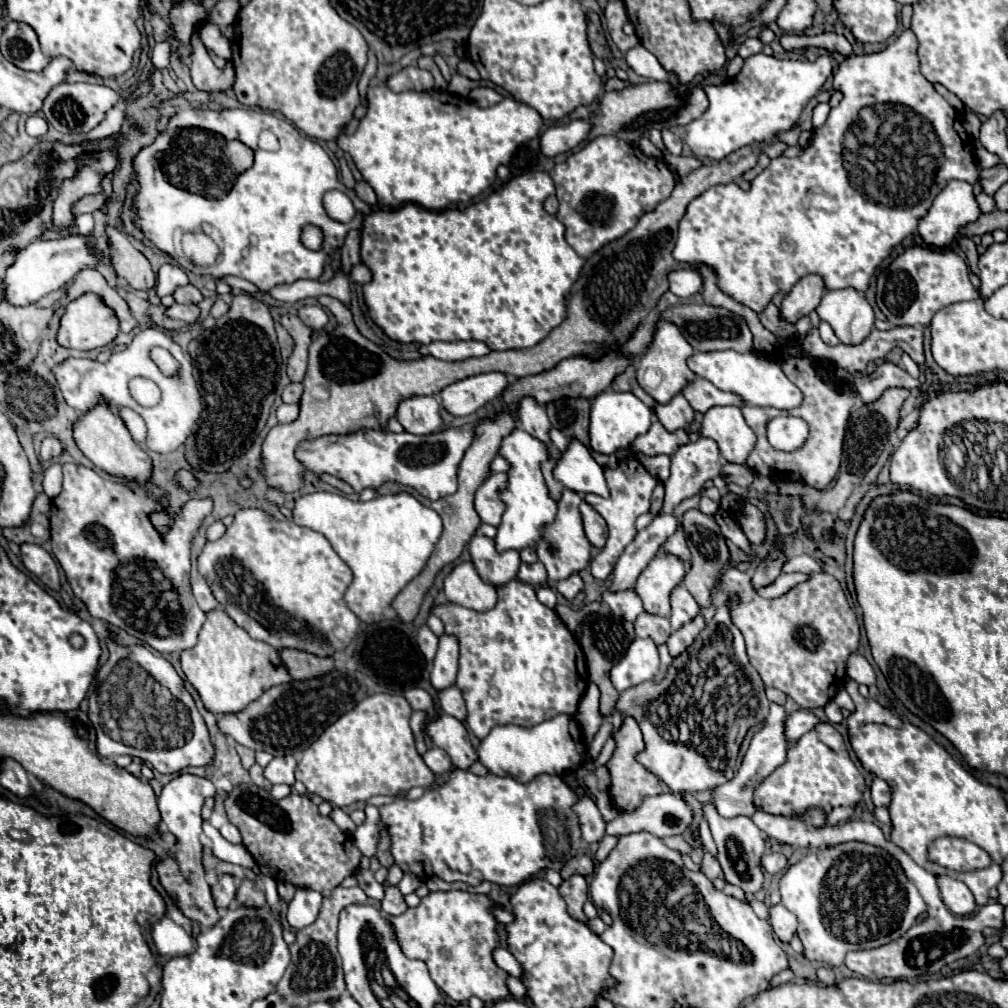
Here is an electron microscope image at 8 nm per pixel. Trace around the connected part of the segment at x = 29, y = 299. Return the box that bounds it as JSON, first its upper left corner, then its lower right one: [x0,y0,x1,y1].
[6,232,102,306]

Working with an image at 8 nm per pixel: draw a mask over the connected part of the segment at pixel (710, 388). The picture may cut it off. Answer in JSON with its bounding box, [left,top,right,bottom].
[682,378,742,412]

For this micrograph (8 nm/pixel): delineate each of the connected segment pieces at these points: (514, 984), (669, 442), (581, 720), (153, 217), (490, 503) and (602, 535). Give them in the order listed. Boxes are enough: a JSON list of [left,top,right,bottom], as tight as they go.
[[506,976,526,1000],[632,420,688,456],[574,684,608,742],[132,108,372,292],[476,474,506,526],[580,502,608,548]]

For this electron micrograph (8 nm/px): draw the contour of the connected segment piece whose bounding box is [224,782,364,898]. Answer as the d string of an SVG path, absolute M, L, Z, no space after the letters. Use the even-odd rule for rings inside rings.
M238 784L224 798L228 820L240 830L242 844L252 854L258 866L268 866L274 878L290 882L296 888L310 888L322 896L330 896L344 878L360 870L362 852L352 842L352 836L342 832L332 818L320 816L318 806L300 794L290 794L282 800L270 796L266 788L256 784Z

